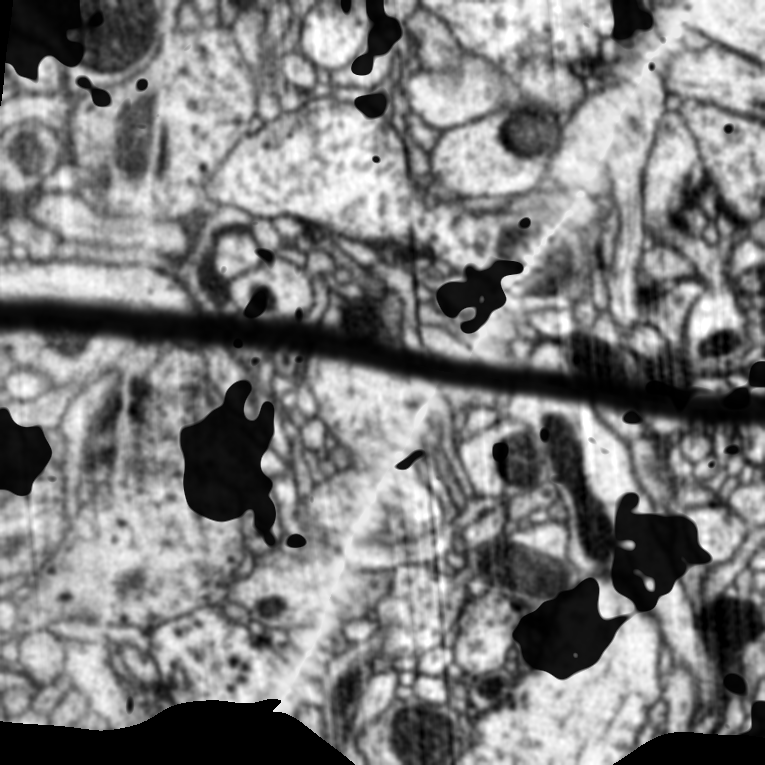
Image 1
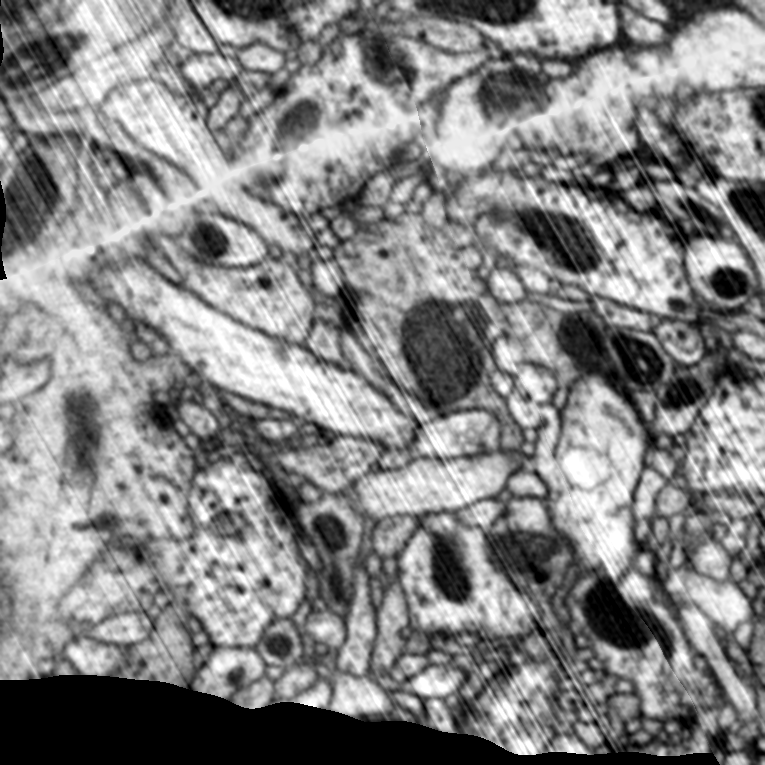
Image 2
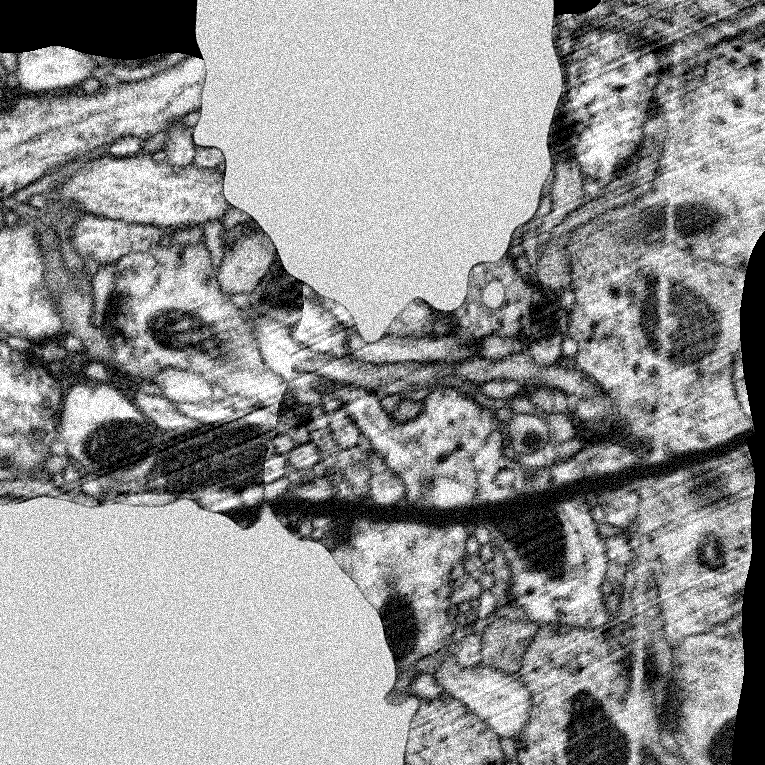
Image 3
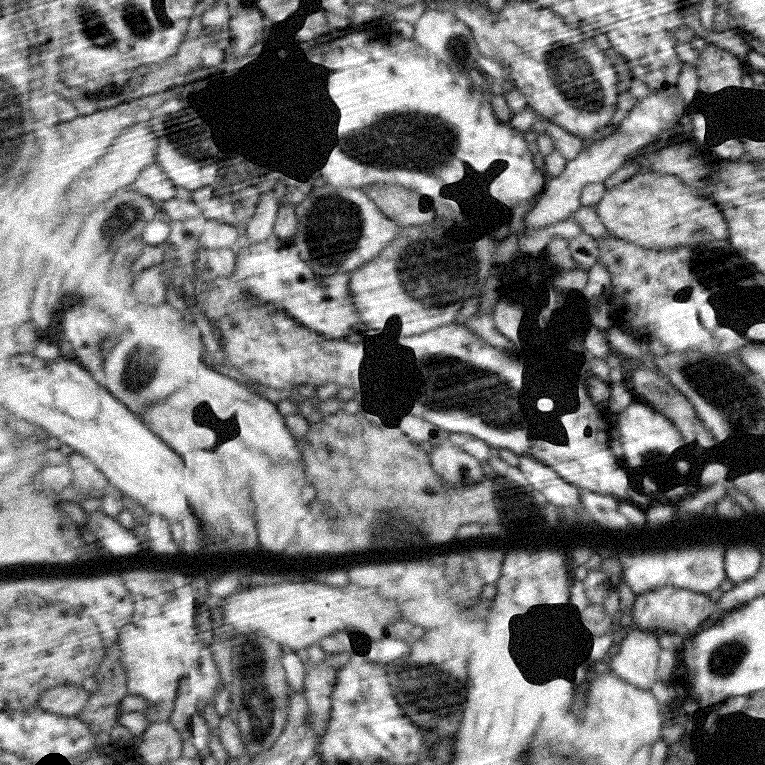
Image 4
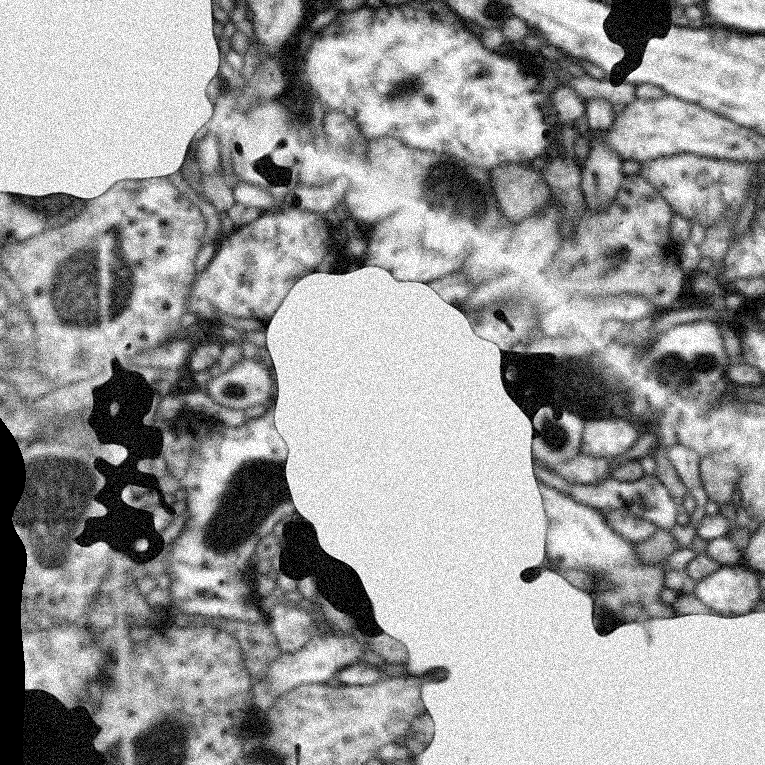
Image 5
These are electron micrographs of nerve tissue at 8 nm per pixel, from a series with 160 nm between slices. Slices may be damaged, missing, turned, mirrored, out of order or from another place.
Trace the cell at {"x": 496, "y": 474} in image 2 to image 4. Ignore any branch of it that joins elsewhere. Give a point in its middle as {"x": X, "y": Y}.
{"x": 292, "y": 614}

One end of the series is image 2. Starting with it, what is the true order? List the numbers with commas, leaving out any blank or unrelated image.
2, 4, 1, 5, 3

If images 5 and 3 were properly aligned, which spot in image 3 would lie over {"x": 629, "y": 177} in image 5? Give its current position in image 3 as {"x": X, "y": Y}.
{"x": 149, "y": 241}

